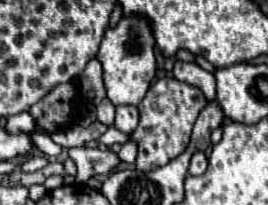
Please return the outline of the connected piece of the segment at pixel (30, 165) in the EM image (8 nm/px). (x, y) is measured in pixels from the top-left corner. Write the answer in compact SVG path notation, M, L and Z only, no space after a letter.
M32 156L32 158L26 158L26 160L24 160L22 170L26 170L26 172L36 172L36 170L44 168L46 164L48 164L46 156Z

